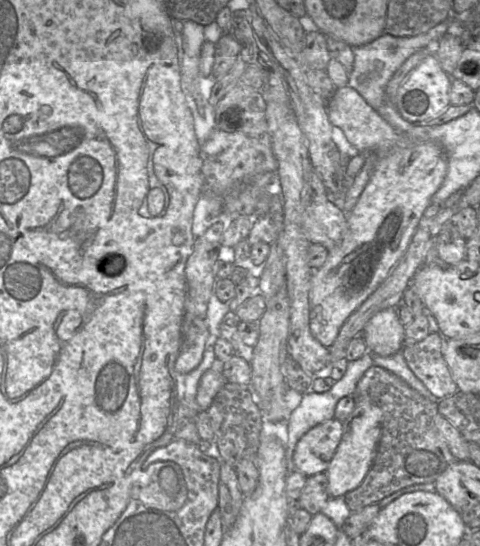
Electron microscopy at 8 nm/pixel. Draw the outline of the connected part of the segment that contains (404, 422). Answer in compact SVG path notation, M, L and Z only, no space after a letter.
M372 365L361 377L353 394L355 405L358 401L369 401L382 411L382 427L376 456L362 483L344 495L345 503L351 512L356 512L405 487L417 484L434 483L452 463L458 461L451 453L444 437L436 427L436 417L440 416L438 404L411 388L392 372Z

